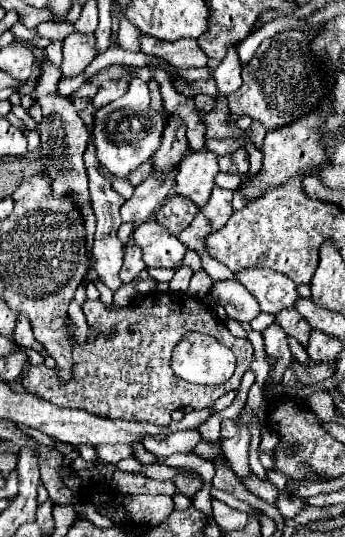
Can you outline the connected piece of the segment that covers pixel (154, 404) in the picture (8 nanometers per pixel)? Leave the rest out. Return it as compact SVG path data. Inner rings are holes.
M155 291L146 294L138 304L130 304L123 309L103 305L101 300L86 300L82 309L89 325L99 327L99 339L95 343L81 345L81 353L73 353L73 377L65 383L61 381L57 369L49 369L45 365L31 365L29 371L23 375L23 385L27 391L59 407L83 409L107 419L149 421L153 425L169 425L171 413L175 409L183 409L187 405L191 405L193 409L203 409L207 405L213 405L223 393L237 389L253 357L253 347L249 339L233 337L225 323L213 317L211 309L197 297L191 297L189 293ZM109 329L115 331L115 337L105 341ZM187 331L201 331L205 335L213 335L235 353L237 369L227 383L203 387L175 377L175 373L169 367L171 349Z

